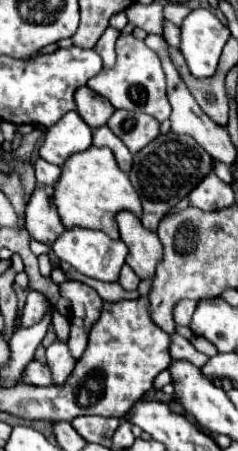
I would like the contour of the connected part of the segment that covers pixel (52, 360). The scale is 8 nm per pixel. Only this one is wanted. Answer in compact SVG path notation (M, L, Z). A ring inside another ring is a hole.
M56 339L46 349L46 359L48 359L48 365L52 369L52 375L54 375L54 383L56 385L64 383L64 379L72 373L74 365L76 365L76 359L72 357L68 343L66 341L60 341L60 339Z

